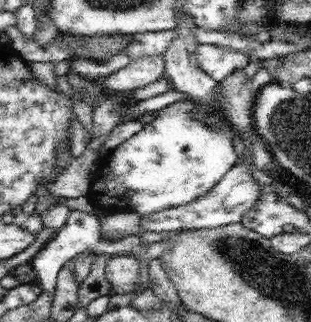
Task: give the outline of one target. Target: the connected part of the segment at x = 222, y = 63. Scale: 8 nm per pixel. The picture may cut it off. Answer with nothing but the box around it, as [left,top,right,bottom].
[197,44,252,83]

